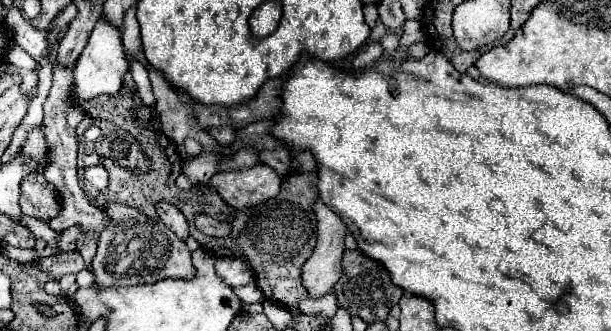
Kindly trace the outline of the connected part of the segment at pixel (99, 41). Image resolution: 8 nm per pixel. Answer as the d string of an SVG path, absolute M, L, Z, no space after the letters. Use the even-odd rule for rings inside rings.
M100 18L74 68L74 76L76 76L76 84L72 88L72 92L76 96L74 102L84 106L88 100L92 100L94 96L100 96L100 94L118 96L120 88L122 88L122 76L126 72L128 72L128 58L122 48L120 30L114 24L110 24L106 18Z

